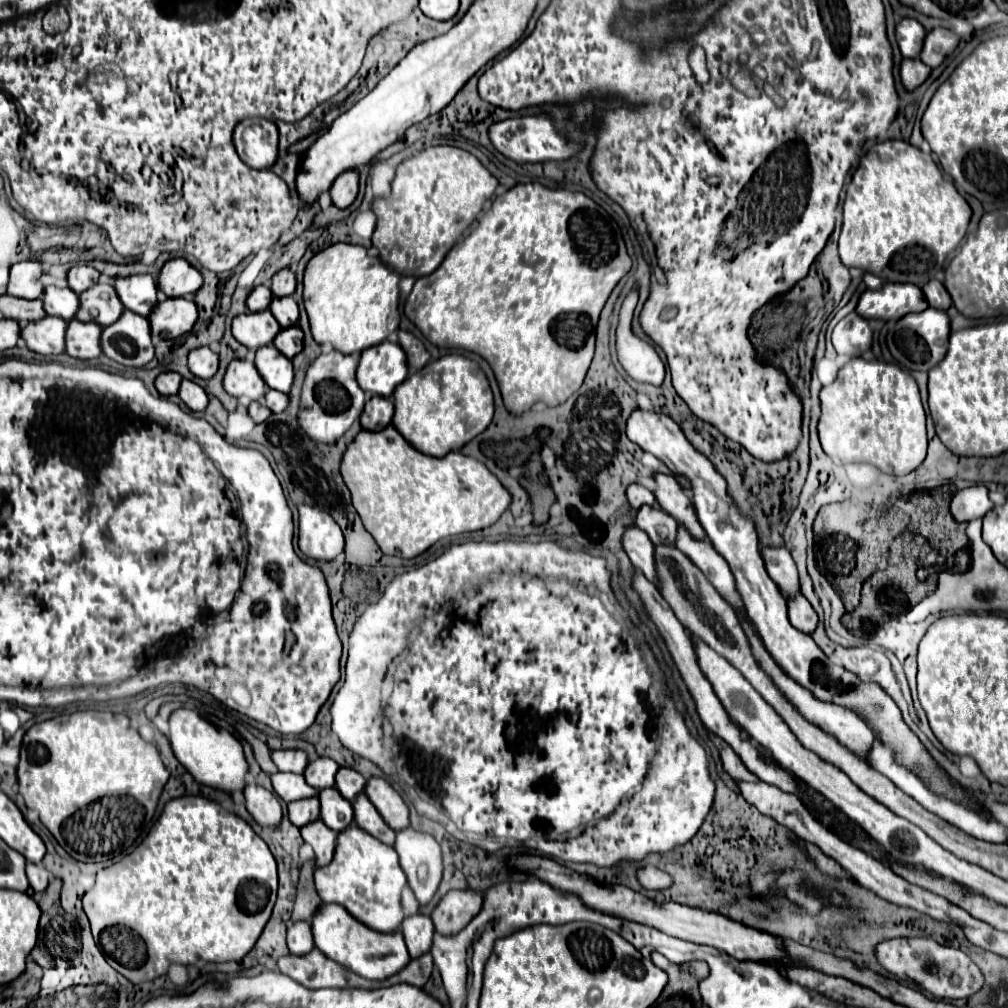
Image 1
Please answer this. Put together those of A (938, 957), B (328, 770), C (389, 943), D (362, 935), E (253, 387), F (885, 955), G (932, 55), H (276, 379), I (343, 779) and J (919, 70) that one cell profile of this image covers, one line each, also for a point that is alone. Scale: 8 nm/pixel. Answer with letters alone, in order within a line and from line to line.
A F
B
C D
E
G
H
I
J

